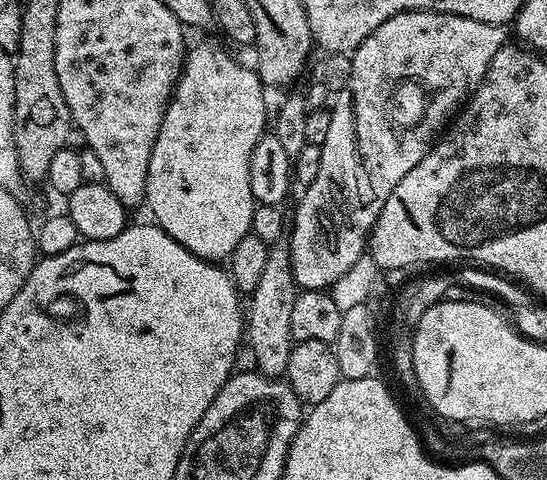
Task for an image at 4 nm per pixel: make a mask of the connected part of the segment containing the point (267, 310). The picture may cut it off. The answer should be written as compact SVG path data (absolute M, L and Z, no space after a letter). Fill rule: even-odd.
M277 242L269 247L265 269L255 290L250 293L246 310L245 339L256 362L257 371L268 379L279 379L287 373L289 354L293 346L290 330L290 315L298 295L296 280L293 278L292 258L288 245Z

